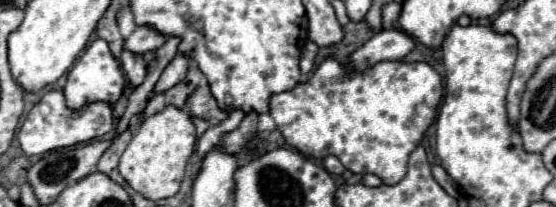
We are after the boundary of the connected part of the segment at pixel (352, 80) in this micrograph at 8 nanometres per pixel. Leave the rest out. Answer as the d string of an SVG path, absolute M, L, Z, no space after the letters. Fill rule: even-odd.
M327 58L309 82L275 94L269 114L287 144L315 160L333 154L355 174L371 172L385 184L397 184L407 172L409 154L421 144L437 116L443 82L425 62L379 64L355 74L351 68Z

